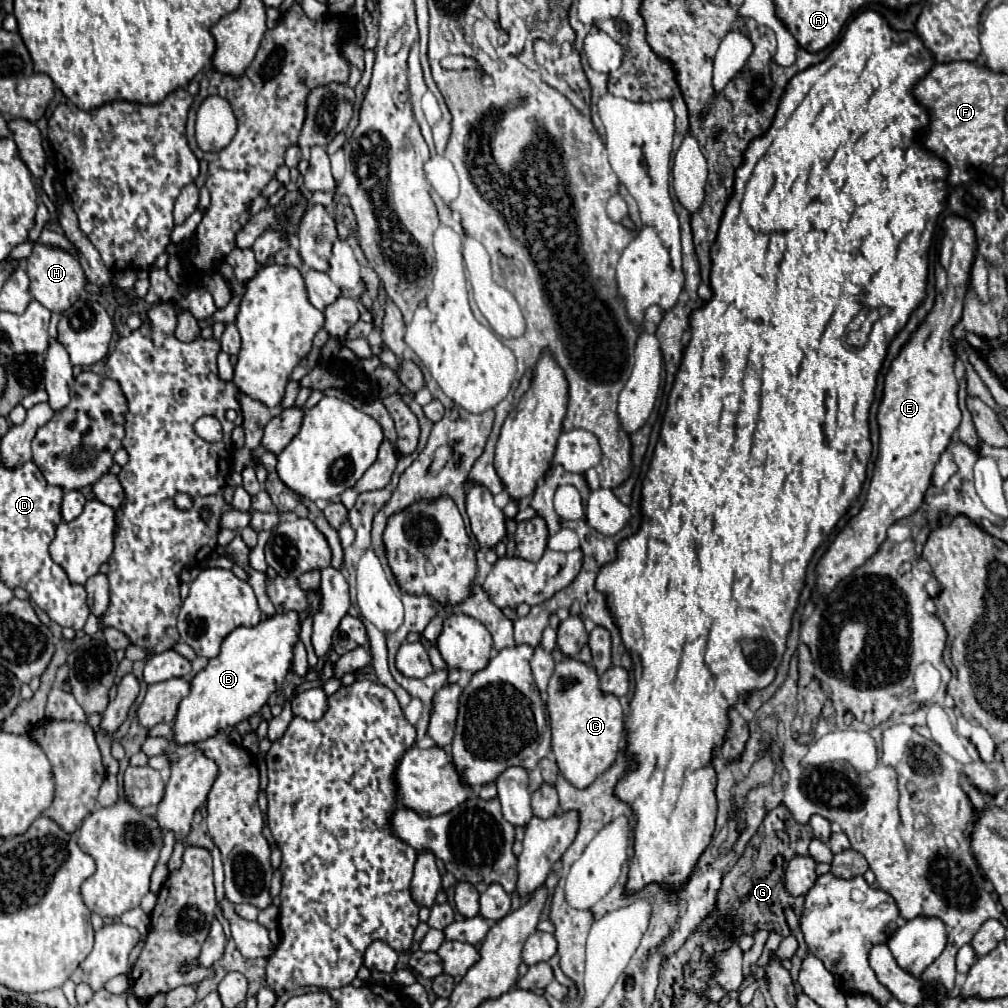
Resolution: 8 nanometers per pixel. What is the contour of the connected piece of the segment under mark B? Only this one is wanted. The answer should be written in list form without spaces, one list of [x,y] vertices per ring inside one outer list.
[[[287,611],[287,613],[275,613],[273,617],[267,617],[265,621],[259,621],[253,627],[237,627],[223,639],[223,649],[217,657],[209,661],[209,665],[199,671],[191,679],[191,693],[181,701],[175,727],[173,727],[173,739],[177,743],[197,743],[199,739],[207,739],[215,735],[215,731],[233,727],[261,711],[261,707],[267,703],[267,699],[281,687],[285,675],[291,671],[293,663],[293,647],[299,639],[299,613]]]

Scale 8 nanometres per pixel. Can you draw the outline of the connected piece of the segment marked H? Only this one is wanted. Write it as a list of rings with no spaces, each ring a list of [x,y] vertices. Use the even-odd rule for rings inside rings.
[[[35,245],[33,253],[27,257],[27,275],[31,279],[31,295],[35,301],[39,301],[41,305],[45,305],[51,313],[63,313],[67,311],[67,307],[71,307],[77,297],[85,291],[85,283],[87,277],[79,265],[79,261],[61,251],[61,249],[53,249],[53,247],[45,247],[45,245]]]

